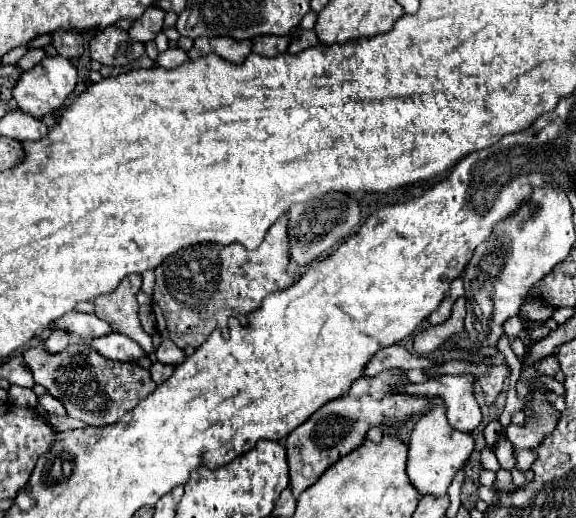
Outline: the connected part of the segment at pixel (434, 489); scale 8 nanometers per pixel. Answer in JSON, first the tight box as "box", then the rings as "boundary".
{"box":[406,404,474,496],"boundary":[[[436,404],[428,414],[424,414],[412,430],[410,446],[408,446],[408,464],[406,474],[410,484],[424,496],[446,496],[448,486],[452,484],[456,472],[466,464],[474,450],[472,434],[464,434],[454,430],[446,420],[446,406]]]}

